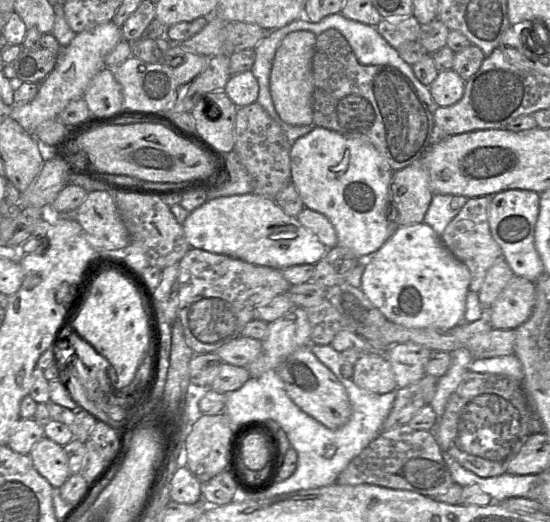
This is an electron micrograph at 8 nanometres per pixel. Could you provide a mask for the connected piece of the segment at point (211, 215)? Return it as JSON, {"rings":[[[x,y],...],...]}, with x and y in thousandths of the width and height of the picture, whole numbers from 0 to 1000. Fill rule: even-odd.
{"rings":[[[465,370],[380,381],[345,406],[331,435],[347,475],[500,515],[575,508],[596,479],[538,416],[520,410],[496,381]]]}

